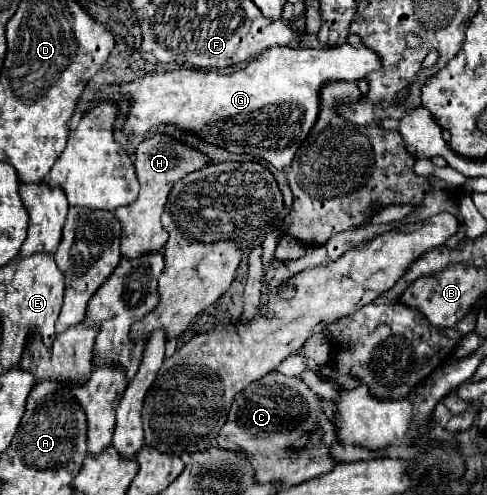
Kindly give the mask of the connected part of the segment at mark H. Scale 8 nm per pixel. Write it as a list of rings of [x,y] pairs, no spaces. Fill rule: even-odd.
[[[155,133],[151,137],[147,137],[135,153],[135,171],[137,171],[137,179],[141,185],[139,197],[133,205],[125,207],[125,209],[117,209],[115,217],[121,223],[121,257],[123,259],[135,259],[147,253],[157,253],[163,249],[163,245],[167,243],[165,229],[161,227],[161,213],[163,207],[167,203],[167,195],[171,191],[171,187],[185,177],[187,173],[193,173],[201,167],[207,165],[207,157],[187,145],[179,145],[173,137]]]

